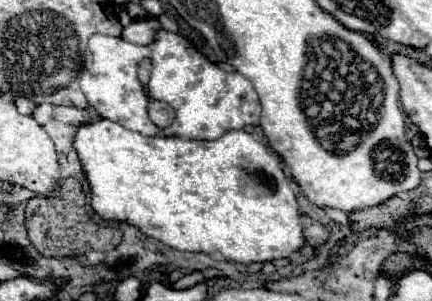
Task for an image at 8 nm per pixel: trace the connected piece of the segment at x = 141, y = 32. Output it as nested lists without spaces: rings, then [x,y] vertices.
[[[144,18],[144,20],[134,20],[130,22],[130,26],[126,26],[122,30],[122,38],[132,42],[132,44],[152,44],[154,42],[154,34],[160,30],[160,22],[158,18]]]

